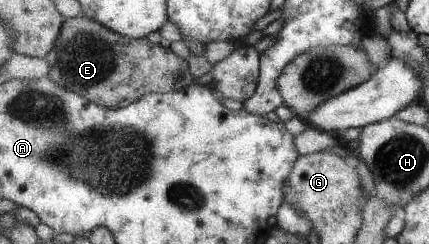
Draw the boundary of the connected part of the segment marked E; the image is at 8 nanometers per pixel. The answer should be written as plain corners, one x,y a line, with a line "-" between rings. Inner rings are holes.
73,17
67,20
58,45
51,50
46,59
51,64
51,72
48,75
59,83
59,86
65,86
67,90
83,95
89,102
113,109
129,106
146,94
179,92
191,86
194,80
188,60
177,56
170,47
150,42
146,37
132,39
117,34
103,23
87,17

